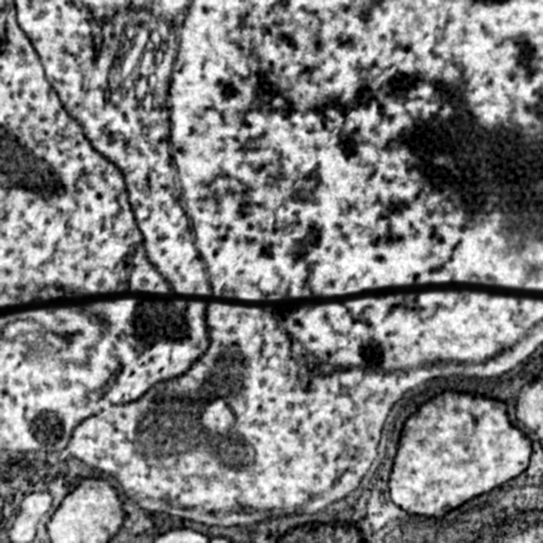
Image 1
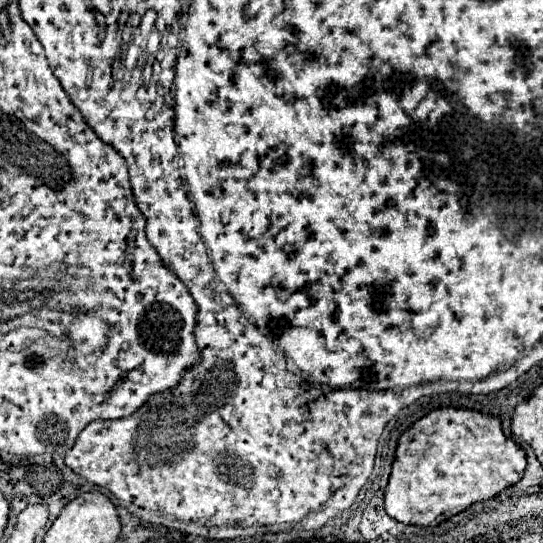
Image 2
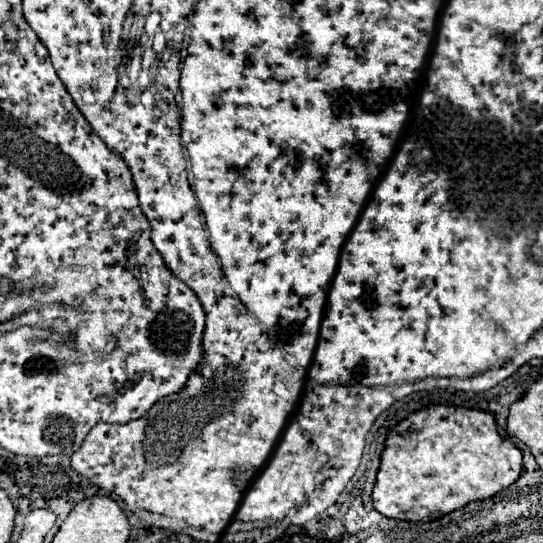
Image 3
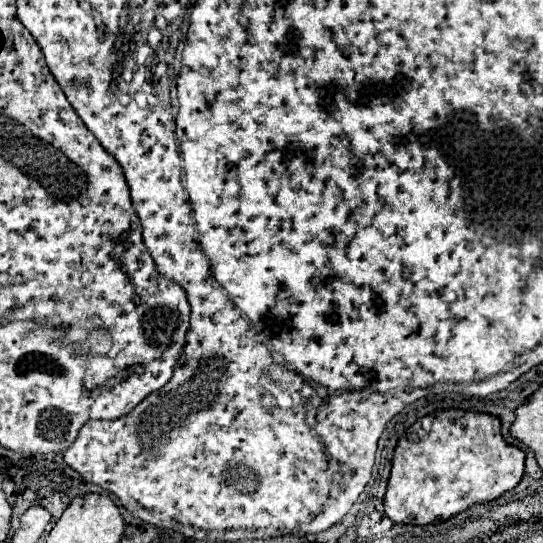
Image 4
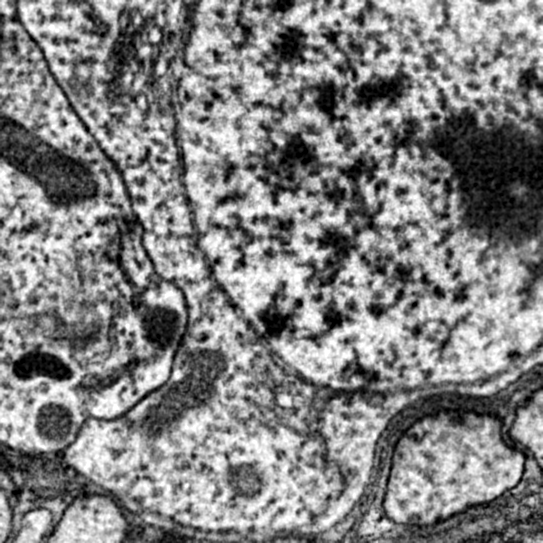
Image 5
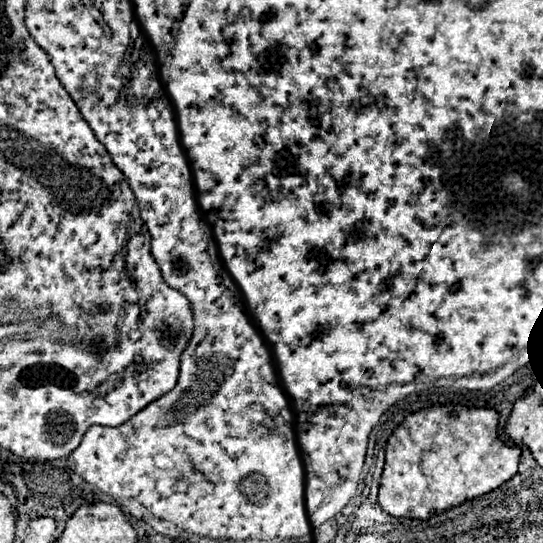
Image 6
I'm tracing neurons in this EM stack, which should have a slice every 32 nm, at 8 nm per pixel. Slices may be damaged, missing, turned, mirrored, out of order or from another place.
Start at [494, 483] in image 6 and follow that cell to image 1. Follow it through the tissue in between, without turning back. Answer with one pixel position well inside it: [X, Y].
[459, 446]

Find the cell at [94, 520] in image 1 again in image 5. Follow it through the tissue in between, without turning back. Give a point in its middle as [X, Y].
[92, 531]

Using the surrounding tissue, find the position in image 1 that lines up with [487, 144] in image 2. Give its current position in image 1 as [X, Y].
[491, 148]

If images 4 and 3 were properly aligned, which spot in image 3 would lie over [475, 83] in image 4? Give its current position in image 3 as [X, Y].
[460, 76]

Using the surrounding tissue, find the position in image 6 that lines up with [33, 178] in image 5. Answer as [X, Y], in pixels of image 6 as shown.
[41, 184]

